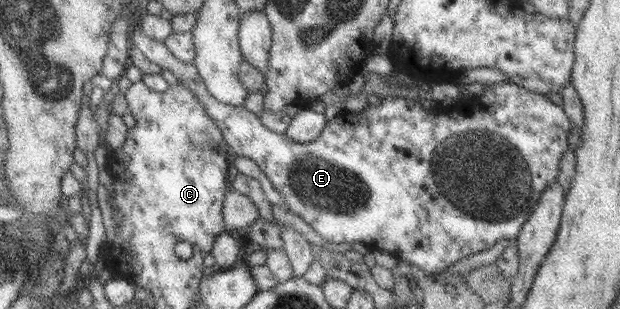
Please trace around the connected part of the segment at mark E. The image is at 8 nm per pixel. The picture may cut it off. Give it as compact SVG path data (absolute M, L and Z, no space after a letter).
M132 25L130 28L132 44L154 64L158 64L163 69L172 70L174 74L182 80L196 96L198 100L204 104L206 112L216 120L218 128L224 132L224 136L233 149L233 153L251 158L264 170L274 187L284 194L286 206L297 216L300 216L306 223L326 240L326 242L362 242L366 247L376 246L378 250L389 252L394 258L400 261L406 261L417 266L427 273L442 273L446 266L454 264L457 260L467 257L470 254L480 252L492 247L497 240L516 238L518 231L528 218L530 212L538 204L540 194L550 185L557 182L558 161L562 158L564 150L568 148L568 132L570 132L571 122L564 114L563 108L556 105L555 101L549 99L545 95L530 92L514 83L498 82L498 84L484 84L483 92L479 98L464 98L462 106L458 106L458 112L464 114L464 118L448 118L448 114L438 112L432 116L432 112L428 109L424 110L416 101L408 97L384 97L380 103L376 105L367 105L366 108L358 112L344 110L340 112L334 119L327 122L325 129L318 140L314 142L296 142L287 134L280 134L270 130L268 126L260 118L260 113L250 112L242 106L232 106L232 104L224 104L220 102L208 90L208 86L204 82L196 63L183 62L178 56L175 56L165 42L159 42L150 35L142 32L139 26Z

